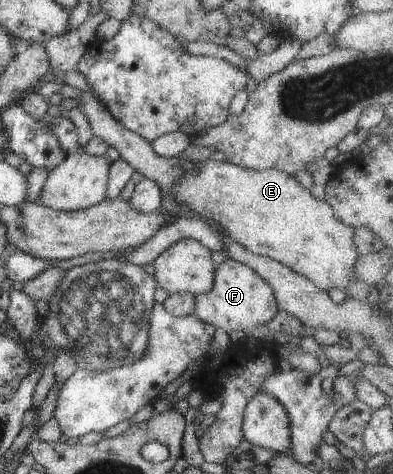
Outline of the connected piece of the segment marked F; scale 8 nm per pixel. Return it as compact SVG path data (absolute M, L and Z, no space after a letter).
M227 259L215 270L215 280L208 294L195 296L194 316L203 323L222 328L227 333L243 330L259 332L279 311L270 285L253 268L234 259Z

